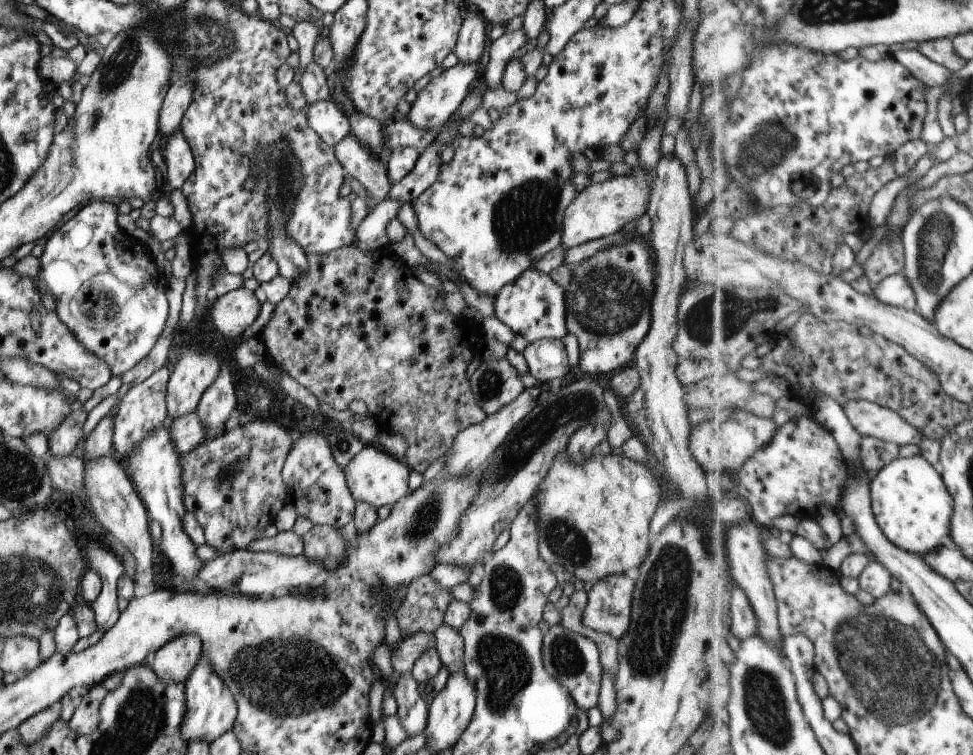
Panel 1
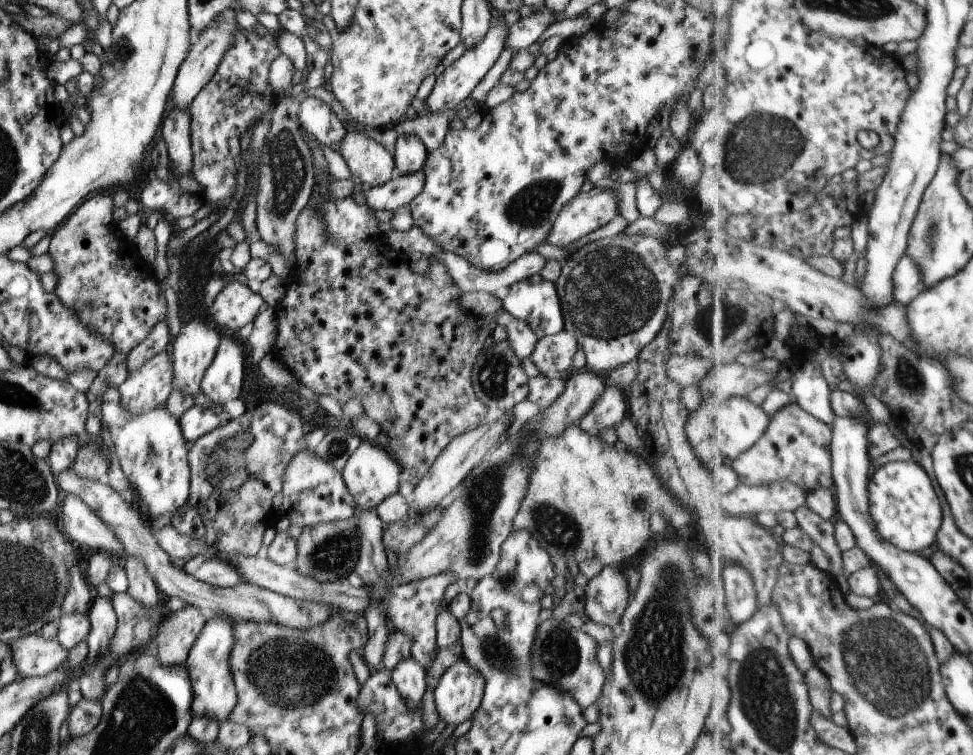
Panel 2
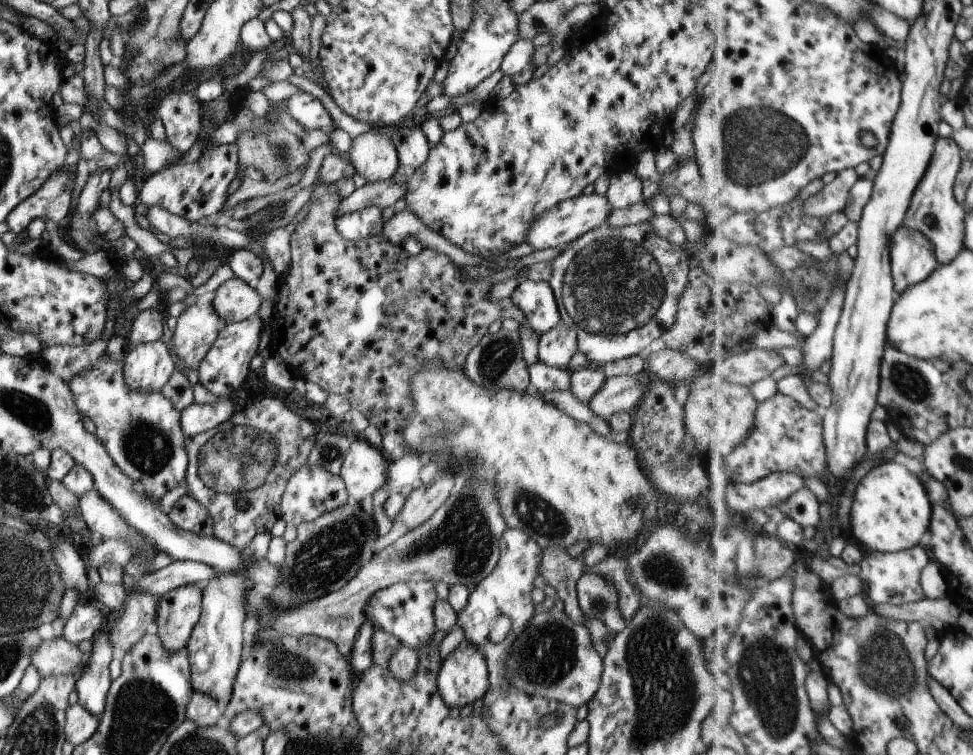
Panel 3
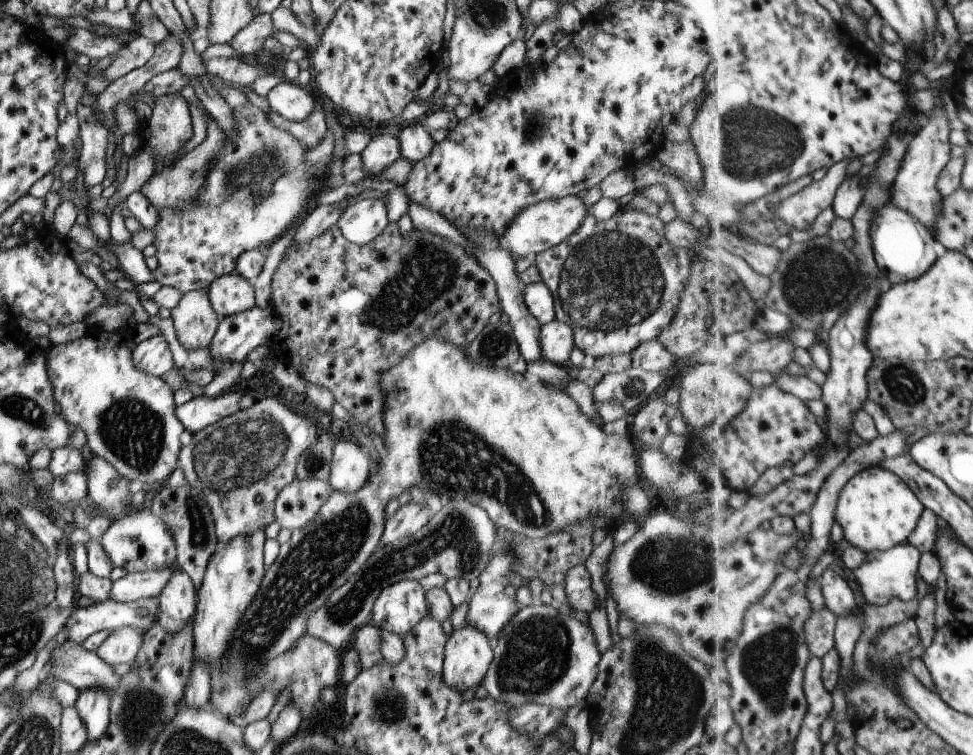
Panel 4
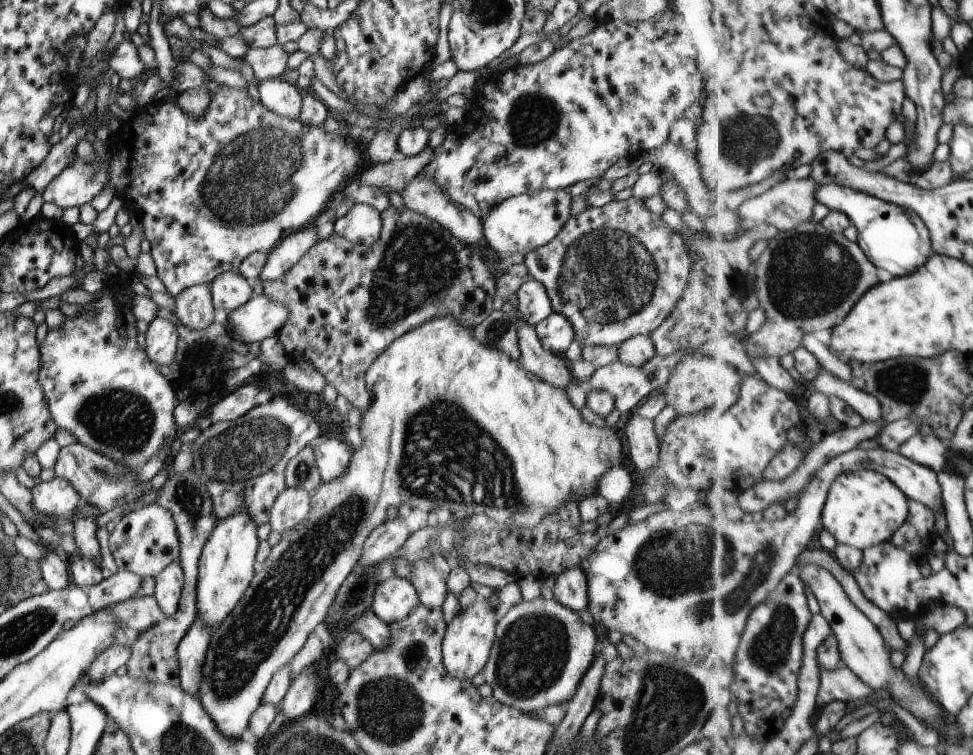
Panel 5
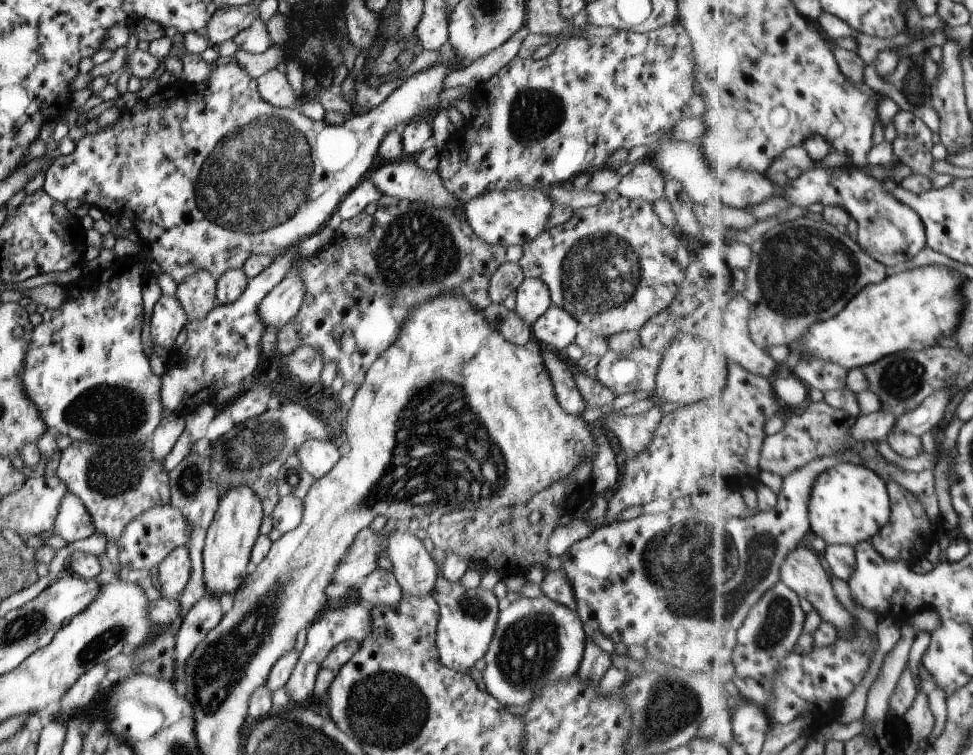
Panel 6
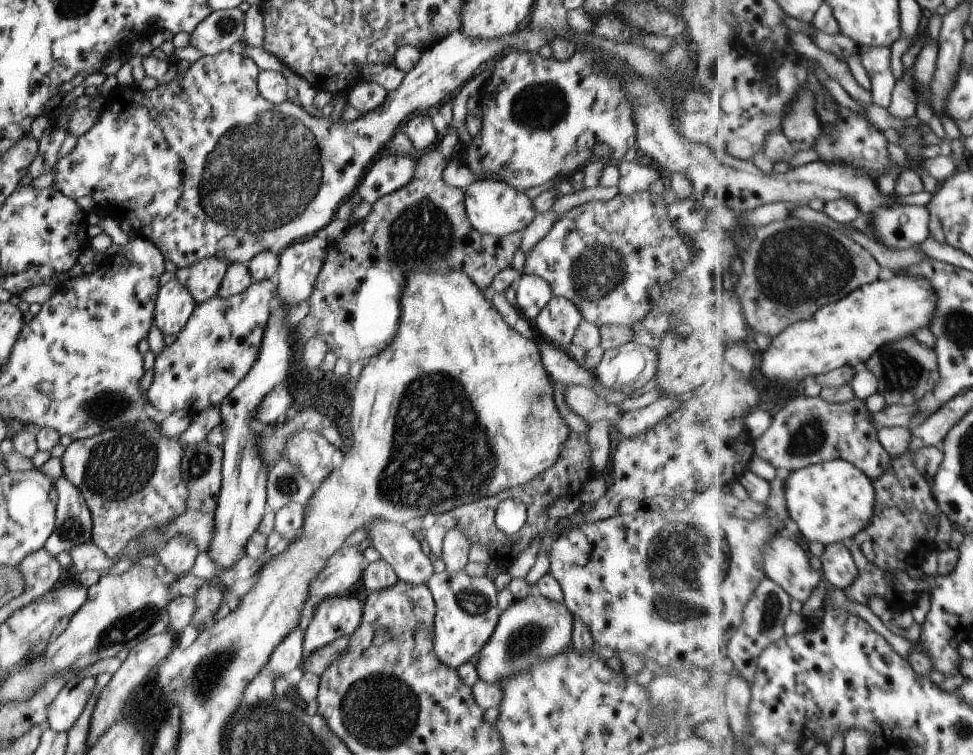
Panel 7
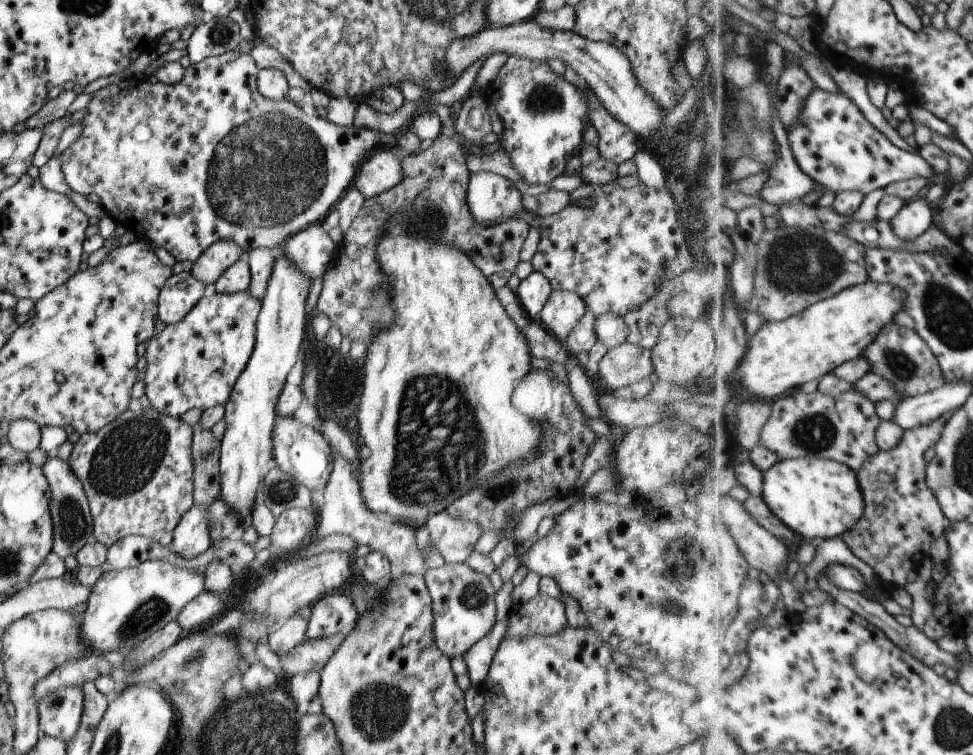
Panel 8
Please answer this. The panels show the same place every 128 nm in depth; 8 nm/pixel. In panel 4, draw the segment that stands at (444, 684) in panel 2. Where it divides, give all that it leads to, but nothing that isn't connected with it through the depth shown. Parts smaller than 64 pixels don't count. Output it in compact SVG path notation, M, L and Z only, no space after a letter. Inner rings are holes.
M470 624L453 630L445 644L444 682L461 693L482 685L494 658L493 646L489 643L488 636Z

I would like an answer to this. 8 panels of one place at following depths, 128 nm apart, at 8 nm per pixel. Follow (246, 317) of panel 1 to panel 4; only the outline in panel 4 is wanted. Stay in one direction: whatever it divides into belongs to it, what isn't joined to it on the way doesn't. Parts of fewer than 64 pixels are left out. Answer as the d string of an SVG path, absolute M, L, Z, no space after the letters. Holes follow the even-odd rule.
M236 272L216 278L210 285L208 296L220 318L240 314L256 306L253 285Z

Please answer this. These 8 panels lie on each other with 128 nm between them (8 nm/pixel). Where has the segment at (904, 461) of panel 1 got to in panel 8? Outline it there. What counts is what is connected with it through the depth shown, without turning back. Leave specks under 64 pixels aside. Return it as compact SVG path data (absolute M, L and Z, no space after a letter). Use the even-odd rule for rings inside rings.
M815 457L786 459L765 472L765 500L773 513L812 542L843 537L866 516L858 472L846 464Z

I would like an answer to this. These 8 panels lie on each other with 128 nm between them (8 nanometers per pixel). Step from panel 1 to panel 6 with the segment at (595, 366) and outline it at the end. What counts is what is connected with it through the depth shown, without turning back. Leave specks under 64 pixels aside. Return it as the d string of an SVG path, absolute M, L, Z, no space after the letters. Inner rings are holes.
M626 197L574 209L568 221L525 242L519 260L526 277L540 279L548 286L554 305L572 314L581 329L605 339L621 332L639 331L650 318L664 312L684 280L684 270L697 264L698 256L692 246L677 229L660 222L651 202Z

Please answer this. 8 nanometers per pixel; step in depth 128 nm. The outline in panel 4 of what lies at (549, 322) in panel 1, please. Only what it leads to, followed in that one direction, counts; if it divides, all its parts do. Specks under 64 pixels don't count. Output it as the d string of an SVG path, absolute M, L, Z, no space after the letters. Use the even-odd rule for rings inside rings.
M543 282L527 284L522 298L528 312L538 320L542 327L556 319L552 293Z

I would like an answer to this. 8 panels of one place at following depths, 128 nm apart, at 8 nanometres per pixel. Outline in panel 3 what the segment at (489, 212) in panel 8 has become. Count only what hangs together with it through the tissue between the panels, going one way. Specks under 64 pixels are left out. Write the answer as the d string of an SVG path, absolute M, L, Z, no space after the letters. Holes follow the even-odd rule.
M596 192L592 194L580 194L576 198L571 198L560 202L556 208L546 210L542 218L530 224L526 244L529 244L535 250L544 250L544 248L556 248L563 246L570 241L576 240L579 236L584 236L590 230L598 228L604 224L610 216L610 204L605 195L599 195Z

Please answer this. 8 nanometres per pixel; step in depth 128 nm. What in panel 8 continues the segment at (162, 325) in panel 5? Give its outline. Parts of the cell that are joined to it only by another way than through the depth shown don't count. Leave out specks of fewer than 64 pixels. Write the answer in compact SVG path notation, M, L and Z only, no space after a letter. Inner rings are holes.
M191 272L172 274L162 288L158 300L158 317L166 325L178 323L210 291Z

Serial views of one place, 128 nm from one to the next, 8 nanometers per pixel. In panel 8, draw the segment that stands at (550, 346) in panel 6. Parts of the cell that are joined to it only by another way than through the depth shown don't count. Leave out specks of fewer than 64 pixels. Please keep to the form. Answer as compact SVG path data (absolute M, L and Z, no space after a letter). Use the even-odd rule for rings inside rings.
M553 290L541 311L544 330L564 343L571 329L584 317L587 307L578 294Z

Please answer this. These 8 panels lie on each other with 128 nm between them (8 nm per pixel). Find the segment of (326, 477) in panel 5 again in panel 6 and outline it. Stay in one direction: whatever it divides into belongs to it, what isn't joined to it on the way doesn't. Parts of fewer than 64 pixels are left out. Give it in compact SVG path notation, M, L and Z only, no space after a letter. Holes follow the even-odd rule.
M331 438L308 439L295 453L315 481L326 476L341 457L338 446Z

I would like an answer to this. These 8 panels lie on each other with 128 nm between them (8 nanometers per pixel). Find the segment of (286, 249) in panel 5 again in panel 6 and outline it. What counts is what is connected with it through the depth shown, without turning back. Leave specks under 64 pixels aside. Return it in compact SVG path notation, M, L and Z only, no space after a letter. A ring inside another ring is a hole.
M297 246L278 254L266 270L249 279L238 300L225 305L216 304L210 310L210 314L200 322L187 321L186 342L169 360L166 374L160 377L162 380L160 394L166 410L186 416L201 404L215 403L215 396L220 390L240 385L246 376L259 370L260 342L265 328L258 314L258 306L264 297L284 280L296 254Z

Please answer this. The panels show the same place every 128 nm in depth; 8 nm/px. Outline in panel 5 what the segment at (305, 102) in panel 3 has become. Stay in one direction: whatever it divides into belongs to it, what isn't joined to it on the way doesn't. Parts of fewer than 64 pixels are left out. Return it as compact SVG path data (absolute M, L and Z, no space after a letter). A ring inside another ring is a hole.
M280 77L260 81L258 87L261 103L268 110L290 120L299 120L304 93L301 89Z

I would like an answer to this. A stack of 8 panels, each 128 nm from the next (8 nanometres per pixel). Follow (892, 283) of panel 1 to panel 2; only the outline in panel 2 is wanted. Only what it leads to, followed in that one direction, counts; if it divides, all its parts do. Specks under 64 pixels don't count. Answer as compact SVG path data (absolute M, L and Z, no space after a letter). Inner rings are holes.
M906 255L899 262L894 276L894 298L906 306L910 306L920 294L926 290L925 274L913 255Z

